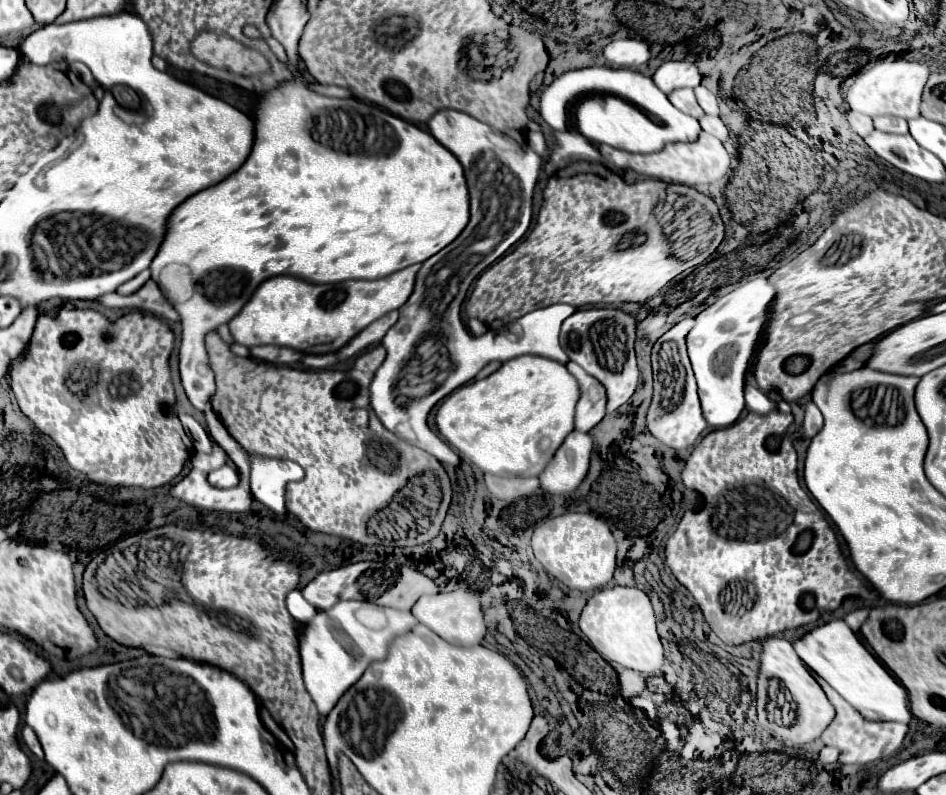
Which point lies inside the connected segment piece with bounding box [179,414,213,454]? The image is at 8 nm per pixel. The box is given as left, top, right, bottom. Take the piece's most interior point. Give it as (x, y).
(201, 443)

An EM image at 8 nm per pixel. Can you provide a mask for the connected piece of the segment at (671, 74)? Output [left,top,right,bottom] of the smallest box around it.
[653,62,701,94]

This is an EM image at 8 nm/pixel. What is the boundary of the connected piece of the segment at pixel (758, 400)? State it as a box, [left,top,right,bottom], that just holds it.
[745,386,778,415]

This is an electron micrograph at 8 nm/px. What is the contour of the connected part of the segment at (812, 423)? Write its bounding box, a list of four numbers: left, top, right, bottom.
[803,400,823,438]

